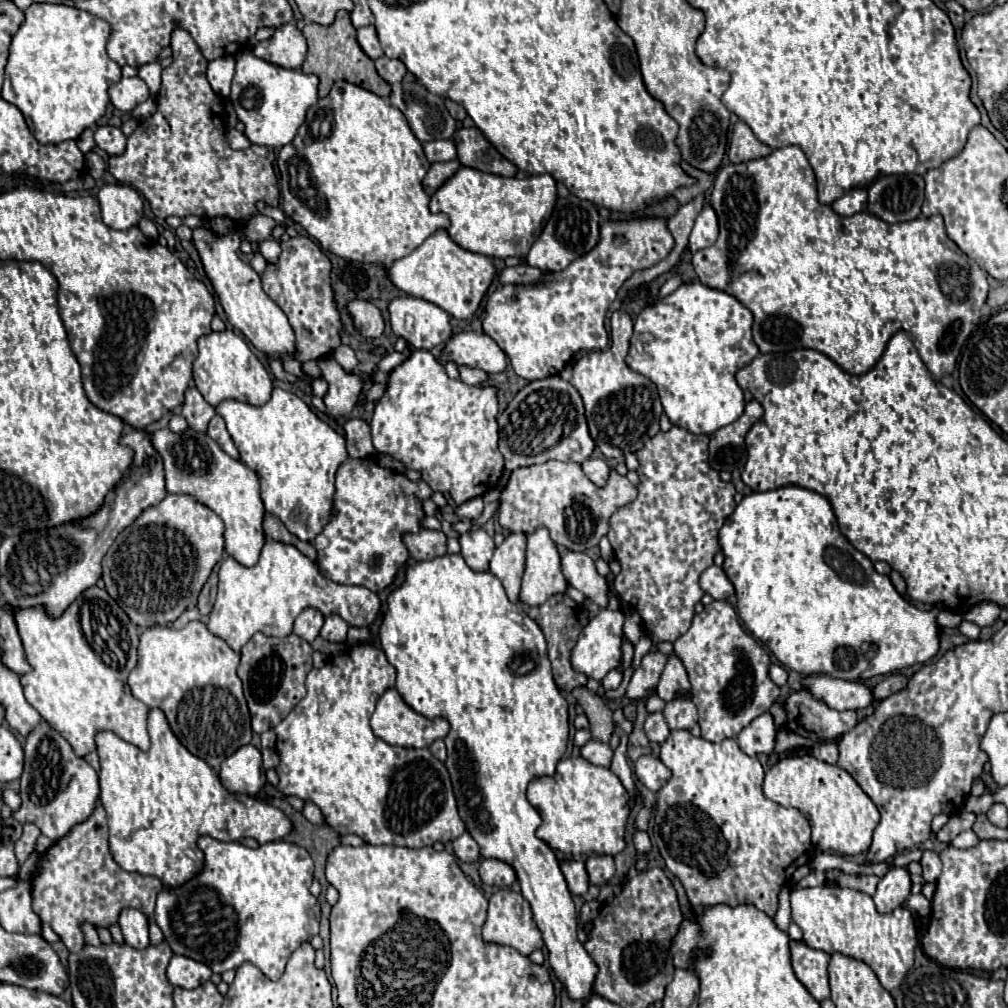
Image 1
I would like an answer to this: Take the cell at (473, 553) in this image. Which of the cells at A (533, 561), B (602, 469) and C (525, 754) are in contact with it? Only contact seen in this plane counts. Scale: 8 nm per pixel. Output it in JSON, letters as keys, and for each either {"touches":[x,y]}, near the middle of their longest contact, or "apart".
{"A":"apart","B":"apart","C":{"touches":[469,566]}}

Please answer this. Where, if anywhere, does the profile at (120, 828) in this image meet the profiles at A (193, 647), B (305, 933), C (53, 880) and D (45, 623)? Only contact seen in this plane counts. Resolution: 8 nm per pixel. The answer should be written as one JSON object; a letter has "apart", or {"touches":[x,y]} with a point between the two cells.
{"A":{"touches":[181,742]},"B":{"touches":[204,857]},"C":{"touches":[112,855]},"D":{"touches":[128,741]}}

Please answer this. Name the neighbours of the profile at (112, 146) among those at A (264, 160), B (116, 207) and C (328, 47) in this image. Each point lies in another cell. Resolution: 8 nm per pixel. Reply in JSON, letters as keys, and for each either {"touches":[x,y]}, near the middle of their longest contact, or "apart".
{"A":{"touches":[122,151]},"B":"apart","C":"apart"}

